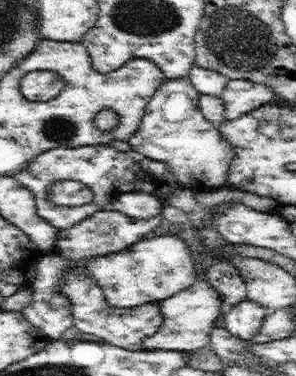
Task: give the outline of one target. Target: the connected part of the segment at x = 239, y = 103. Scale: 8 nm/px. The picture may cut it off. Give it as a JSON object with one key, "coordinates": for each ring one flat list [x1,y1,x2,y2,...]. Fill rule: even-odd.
{"coordinates":[[231,79,223,99,227,106,226,118,228,121,236,121,248,116,252,110,263,104,276,101,277,96,274,89,266,84,246,79]]}

